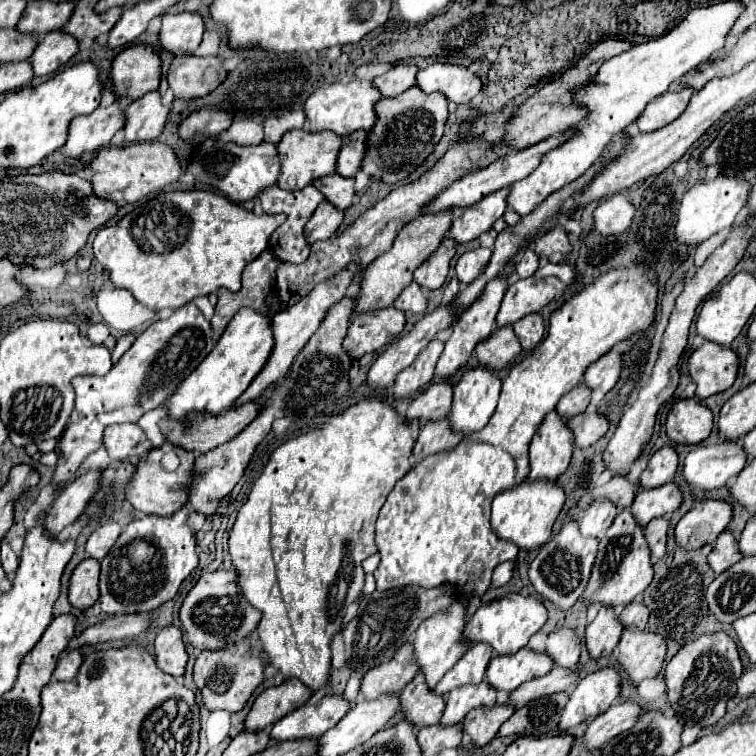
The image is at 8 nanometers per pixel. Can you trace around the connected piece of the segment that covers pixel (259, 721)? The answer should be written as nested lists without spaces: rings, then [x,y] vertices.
[[[286,679],[276,687],[268,687],[256,697],[246,717],[246,729],[250,731],[268,729],[278,719],[304,705],[312,697],[312,693],[314,691],[306,689],[306,685],[298,679]]]

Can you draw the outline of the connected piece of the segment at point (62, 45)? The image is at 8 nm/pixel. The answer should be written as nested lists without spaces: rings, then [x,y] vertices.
[[[62,29],[46,33],[30,57],[30,63],[34,65],[34,77],[48,77],[58,67],[68,63],[76,53],[78,41],[74,37],[62,33]]]

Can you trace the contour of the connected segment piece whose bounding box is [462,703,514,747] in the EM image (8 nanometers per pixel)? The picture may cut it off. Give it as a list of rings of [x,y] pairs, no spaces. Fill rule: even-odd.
[[[494,705],[494,707],[478,707],[472,709],[464,717],[464,733],[468,733],[476,747],[488,745],[488,741],[498,733],[500,725],[510,719],[514,713],[512,705]]]

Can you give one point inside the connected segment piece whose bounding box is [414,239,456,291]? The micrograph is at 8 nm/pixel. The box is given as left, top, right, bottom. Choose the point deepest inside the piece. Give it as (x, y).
(431, 275)

